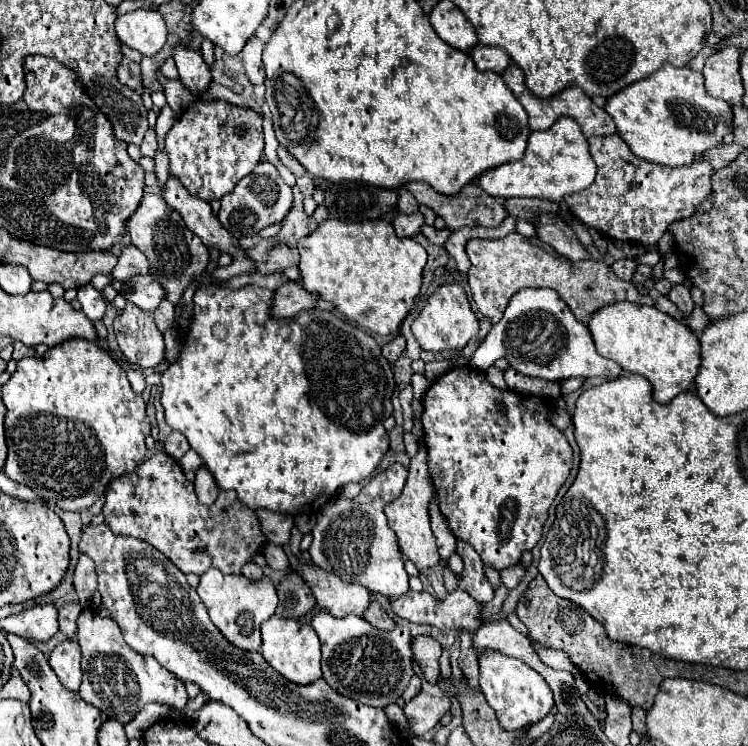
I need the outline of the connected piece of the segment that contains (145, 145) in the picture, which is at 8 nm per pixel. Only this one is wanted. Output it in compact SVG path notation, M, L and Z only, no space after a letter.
M150 127L150 129L146 131L146 135L144 135L142 145L140 145L140 153L142 153L144 157L154 157L156 149L158 149L158 143L156 143L156 131L154 131L154 127Z

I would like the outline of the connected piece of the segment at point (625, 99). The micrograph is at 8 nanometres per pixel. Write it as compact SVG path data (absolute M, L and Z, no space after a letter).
M664 63L650 77L636 81L606 101L606 111L616 123L618 135L630 151L650 163L682 167L698 161L704 151L722 143L726 131L732 131L732 107L714 99L704 89L704 77L690 67L672 67Z

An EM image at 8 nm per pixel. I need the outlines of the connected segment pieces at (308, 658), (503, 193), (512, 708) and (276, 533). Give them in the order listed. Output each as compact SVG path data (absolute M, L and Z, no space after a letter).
M270 617L262 623L262 647L264 659L288 681L298 685L308 685L322 677L320 673L320 639L310 625L300 621L282 621L282 617Z
M560 117L550 129L530 133L524 159L488 169L476 179L476 183L488 195L500 199L540 197L550 201L562 201L564 195L586 189L594 181L594 177L596 177L596 165L592 161L580 125L570 117Z
M486 649L482 657L478 657L478 663L480 663L480 681L478 681L480 689L506 729L520 729L528 723L540 721L552 709L554 699L550 687L546 685L544 677L540 677L526 663L490 649Z
M256 509L256 513L260 519L260 529L270 543L278 543L278 545L288 543L288 535L294 525L294 519L290 515L270 513L266 509Z

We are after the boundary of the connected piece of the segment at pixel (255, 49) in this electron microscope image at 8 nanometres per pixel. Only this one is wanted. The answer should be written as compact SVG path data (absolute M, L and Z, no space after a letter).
M256 35L246 41L248 45L242 49L242 63L246 69L248 79L256 83L264 83L264 63L262 63L262 51L264 51L264 41L258 39Z

